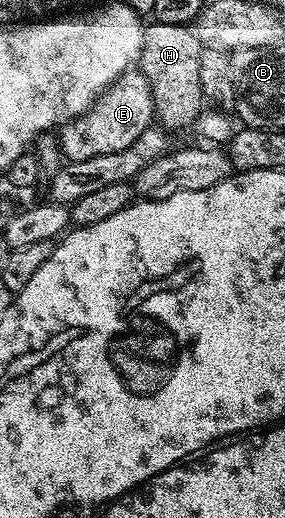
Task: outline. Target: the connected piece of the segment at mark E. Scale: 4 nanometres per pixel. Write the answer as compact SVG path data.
M129 70L108 85L107 92L68 124L60 125L60 152L68 162L86 162L86 158L98 158L98 154L115 154L138 139L142 130L153 127L152 91L148 79L139 70Z

